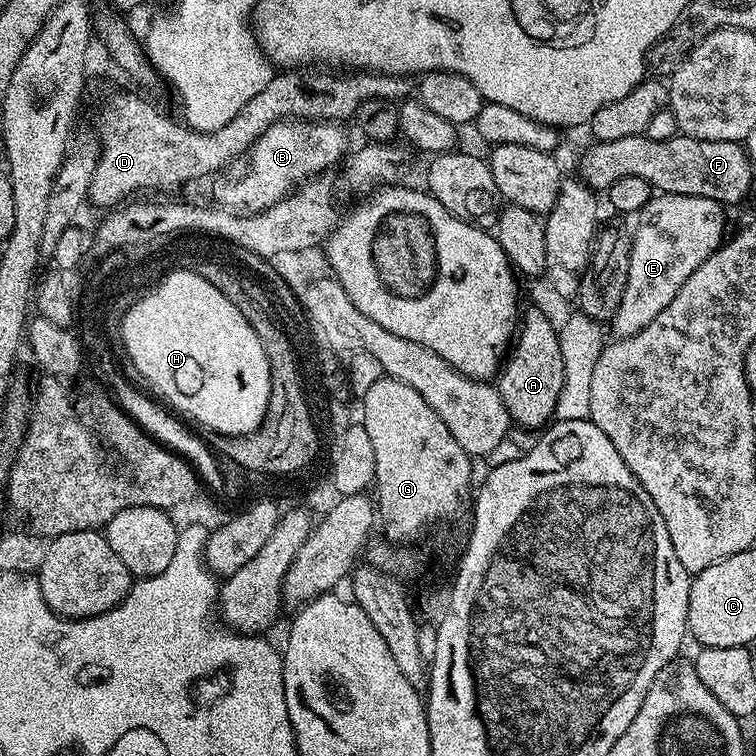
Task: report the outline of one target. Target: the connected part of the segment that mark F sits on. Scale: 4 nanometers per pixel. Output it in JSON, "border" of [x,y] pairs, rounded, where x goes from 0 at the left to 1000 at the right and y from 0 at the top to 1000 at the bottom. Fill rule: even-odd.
{"border":[[[853,177],[849,180],[835,180],[833,183],[817,183],[813,188],[788,188],[782,193],[784,196],[767,212],[767,228],[765,228],[765,233],[766,237],[771,238],[772,242],[784,251],[802,251],[807,246],[812,246],[812,241],[817,241],[817,235],[854,235],[857,245],[869,255],[882,257],[885,259],[922,259],[923,262],[939,262],[959,272],[981,269],[995,254],[995,233],[997,233],[997,225],[992,220],[989,198],[984,194],[983,189],[971,185],[925,185],[917,180],[896,177],[892,183],[881,183],[876,188],[870,188],[866,183],[860,183]]]}

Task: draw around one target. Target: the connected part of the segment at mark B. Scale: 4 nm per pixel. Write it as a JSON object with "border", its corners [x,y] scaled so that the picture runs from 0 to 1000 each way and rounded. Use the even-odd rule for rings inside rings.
{"border":[[[369,159],[333,189],[319,210],[308,212],[279,239],[282,266],[304,280],[351,280],[398,243],[429,230],[438,217],[451,216],[460,185],[450,169],[438,159]]]}

